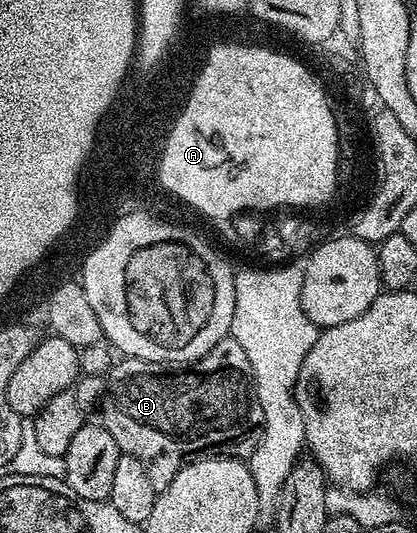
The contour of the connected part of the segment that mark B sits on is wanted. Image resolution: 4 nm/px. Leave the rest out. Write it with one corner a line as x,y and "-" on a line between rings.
232,335
215,343
207,355
184,367
176,363
140,361
134,357
114,364
107,374
105,397
99,406
100,424
111,431
122,453
135,455
147,467
151,487
166,489
182,467
198,455
220,455
248,459
260,443
265,426
265,412
259,407
259,395
253,382
247,351

